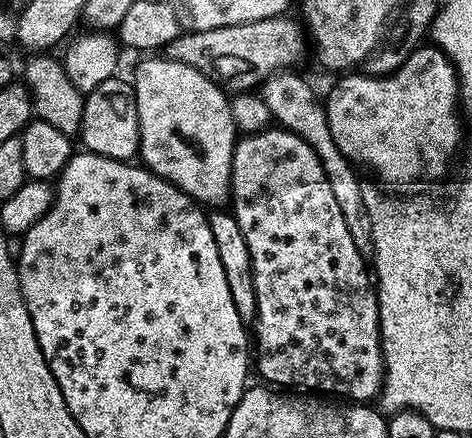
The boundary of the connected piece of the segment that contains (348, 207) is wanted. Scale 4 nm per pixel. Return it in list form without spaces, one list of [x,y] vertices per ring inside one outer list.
[[[282,71],[273,73],[260,86],[261,98],[267,103],[271,111],[273,121],[280,128],[291,131],[319,155],[319,163],[327,175],[327,183],[331,183],[331,192],[335,195],[335,200],[339,202],[339,211],[343,211],[343,223],[347,223],[347,231],[351,231],[351,239],[355,239],[355,247],[363,251],[369,251],[373,248],[371,239],[371,223],[369,222],[369,213],[365,207],[365,192],[363,184],[357,179],[358,170],[354,162],[348,161],[335,139],[331,135],[331,127],[327,123],[325,106],[322,98],[317,98],[313,94],[313,89],[297,74],[297,71]]]

